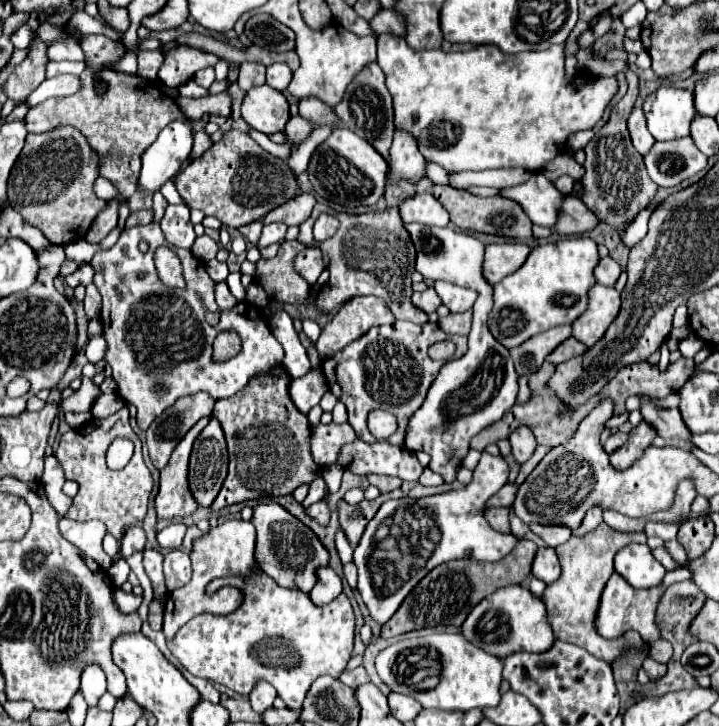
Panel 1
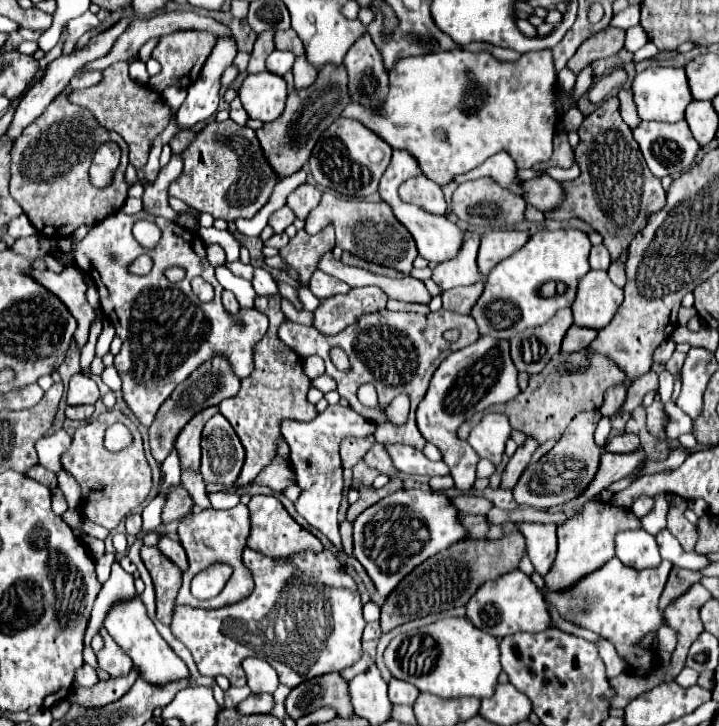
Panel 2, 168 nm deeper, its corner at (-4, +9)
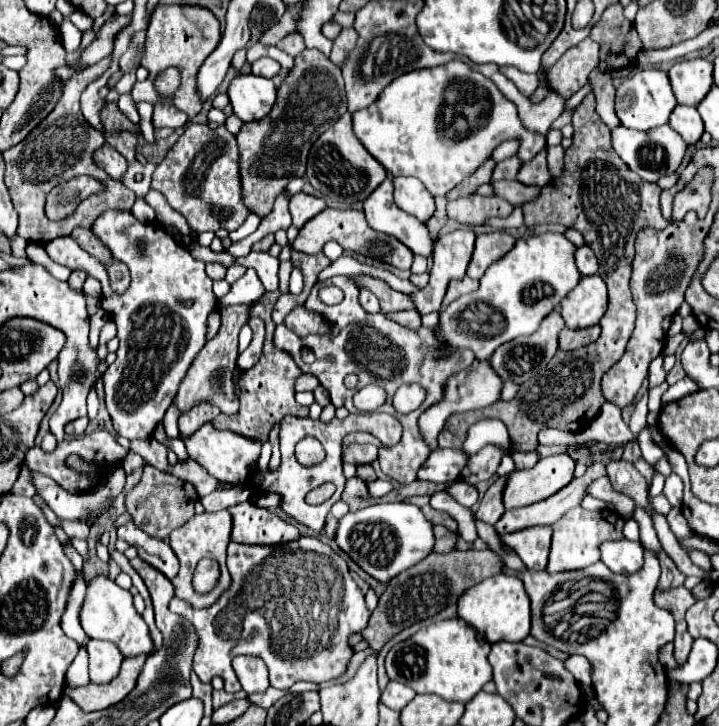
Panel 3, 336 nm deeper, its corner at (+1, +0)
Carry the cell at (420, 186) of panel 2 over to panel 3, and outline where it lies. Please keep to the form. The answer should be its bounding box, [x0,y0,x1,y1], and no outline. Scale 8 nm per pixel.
[392,178,434,222]

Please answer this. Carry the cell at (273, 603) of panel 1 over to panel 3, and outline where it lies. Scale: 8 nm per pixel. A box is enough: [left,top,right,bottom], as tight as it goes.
[170,536,370,694]

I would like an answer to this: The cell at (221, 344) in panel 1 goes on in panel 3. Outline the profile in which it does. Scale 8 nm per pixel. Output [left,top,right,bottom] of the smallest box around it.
[212,290,308,442]

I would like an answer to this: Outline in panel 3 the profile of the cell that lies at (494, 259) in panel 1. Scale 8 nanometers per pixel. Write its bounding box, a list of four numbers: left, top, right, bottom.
[468,232,516,278]

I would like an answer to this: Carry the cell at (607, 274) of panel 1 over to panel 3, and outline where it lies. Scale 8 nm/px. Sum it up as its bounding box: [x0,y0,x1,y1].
[576,246,598,276]

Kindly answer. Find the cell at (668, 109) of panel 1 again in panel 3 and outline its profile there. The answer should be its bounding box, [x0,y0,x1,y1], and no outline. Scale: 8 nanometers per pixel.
[616,68,676,130]

